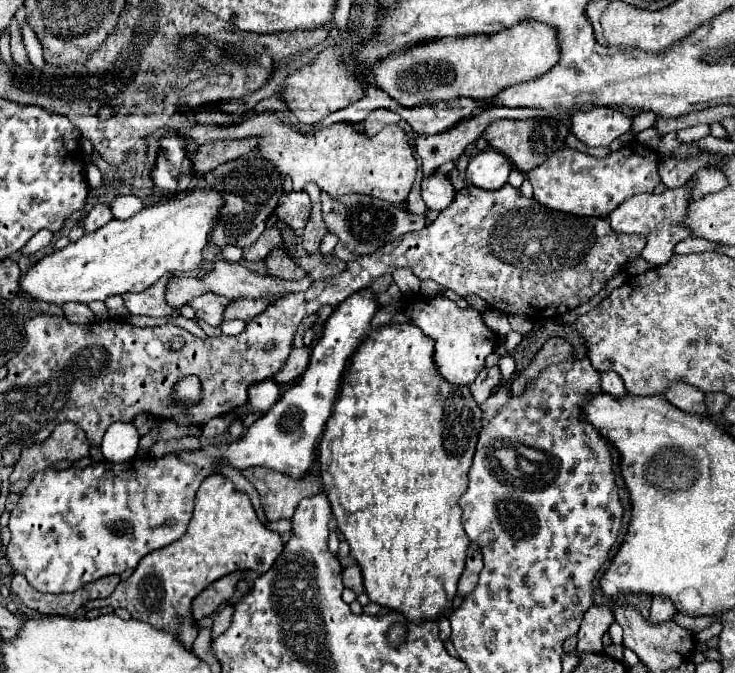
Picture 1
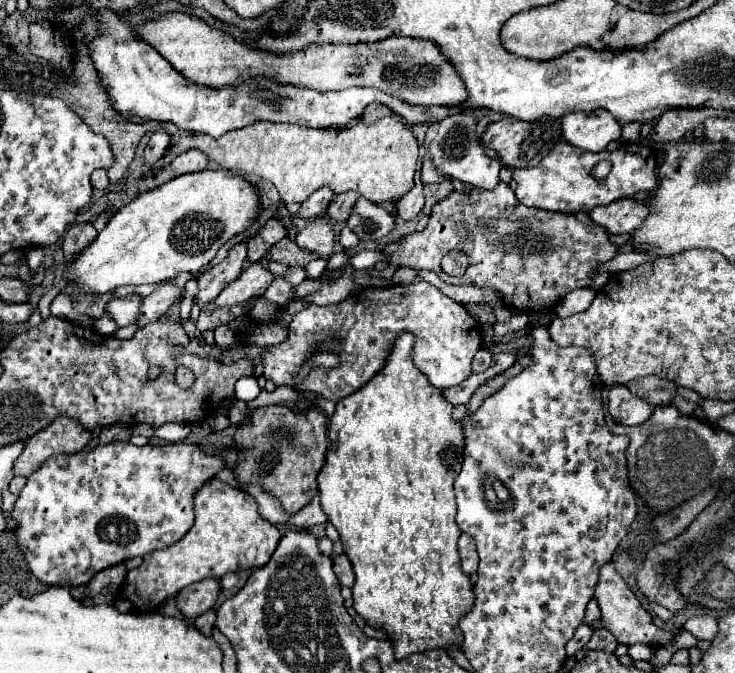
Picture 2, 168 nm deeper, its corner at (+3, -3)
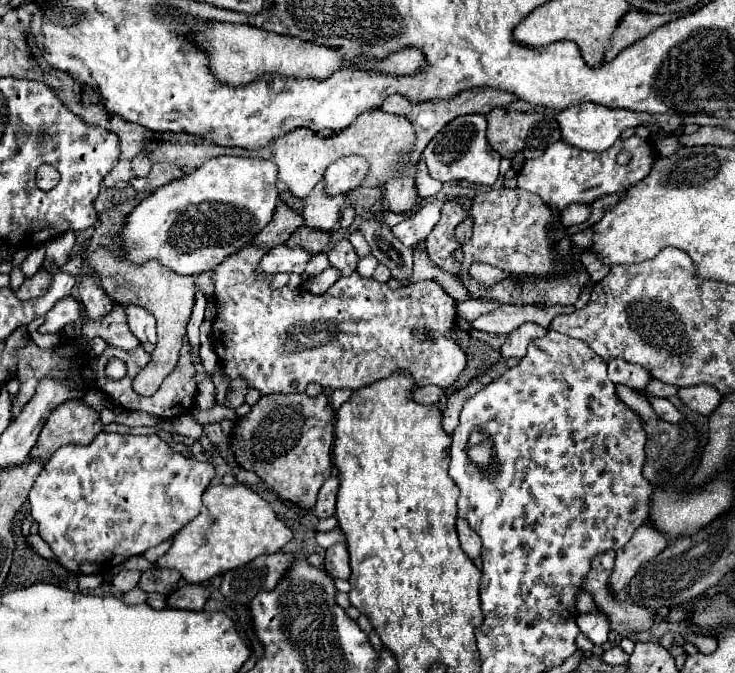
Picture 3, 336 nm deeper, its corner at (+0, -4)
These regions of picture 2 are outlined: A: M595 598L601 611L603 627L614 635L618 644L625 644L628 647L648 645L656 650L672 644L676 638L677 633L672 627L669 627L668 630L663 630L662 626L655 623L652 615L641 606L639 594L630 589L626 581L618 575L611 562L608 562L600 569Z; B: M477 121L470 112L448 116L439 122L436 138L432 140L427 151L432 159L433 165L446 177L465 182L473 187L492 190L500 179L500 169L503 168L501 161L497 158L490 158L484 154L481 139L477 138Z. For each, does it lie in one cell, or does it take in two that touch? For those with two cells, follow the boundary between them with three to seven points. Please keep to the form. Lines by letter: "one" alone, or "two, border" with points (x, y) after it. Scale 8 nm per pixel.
A: one
B: one

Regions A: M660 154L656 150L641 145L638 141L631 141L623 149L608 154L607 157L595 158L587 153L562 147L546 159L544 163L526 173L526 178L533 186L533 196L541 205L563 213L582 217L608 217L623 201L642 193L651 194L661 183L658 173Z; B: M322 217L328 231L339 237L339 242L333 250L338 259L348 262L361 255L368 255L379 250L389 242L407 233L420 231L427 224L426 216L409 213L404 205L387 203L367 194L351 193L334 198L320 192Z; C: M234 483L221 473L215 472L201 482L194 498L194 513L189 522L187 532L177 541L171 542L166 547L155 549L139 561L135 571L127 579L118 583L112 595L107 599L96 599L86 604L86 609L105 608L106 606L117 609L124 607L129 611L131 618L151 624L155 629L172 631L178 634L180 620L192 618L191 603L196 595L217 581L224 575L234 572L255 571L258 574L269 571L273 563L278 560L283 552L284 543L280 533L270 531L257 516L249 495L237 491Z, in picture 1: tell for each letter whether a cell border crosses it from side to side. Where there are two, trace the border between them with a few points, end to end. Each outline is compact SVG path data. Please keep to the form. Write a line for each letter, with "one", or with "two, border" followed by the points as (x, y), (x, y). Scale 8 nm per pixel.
A: one
B: one
C: one

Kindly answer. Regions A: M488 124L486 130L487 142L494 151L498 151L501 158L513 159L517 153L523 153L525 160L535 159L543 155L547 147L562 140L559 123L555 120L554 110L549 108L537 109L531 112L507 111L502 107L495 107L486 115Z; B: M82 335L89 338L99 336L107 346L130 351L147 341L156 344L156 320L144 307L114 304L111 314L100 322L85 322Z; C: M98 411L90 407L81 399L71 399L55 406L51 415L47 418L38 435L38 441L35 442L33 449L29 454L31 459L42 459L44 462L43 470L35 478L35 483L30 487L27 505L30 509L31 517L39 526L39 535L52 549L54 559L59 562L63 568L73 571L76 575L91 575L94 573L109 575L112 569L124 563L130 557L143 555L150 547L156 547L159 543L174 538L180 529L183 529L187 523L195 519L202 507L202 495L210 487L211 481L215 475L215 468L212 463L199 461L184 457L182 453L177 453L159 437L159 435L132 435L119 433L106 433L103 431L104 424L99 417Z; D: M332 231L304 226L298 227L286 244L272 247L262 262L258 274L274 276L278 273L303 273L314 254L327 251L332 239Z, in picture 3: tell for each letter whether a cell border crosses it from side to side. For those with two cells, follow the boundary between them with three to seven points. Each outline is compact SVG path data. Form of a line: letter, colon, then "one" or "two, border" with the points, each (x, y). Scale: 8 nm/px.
A: one
B: two, border (124, 307), (123, 313), (126, 318), (126, 325), (140, 343)
C: two, border (102, 431), (86, 444), (63, 444), (44, 462)
D: two, border (285, 244), (293, 247), (305, 247), (313, 254)

